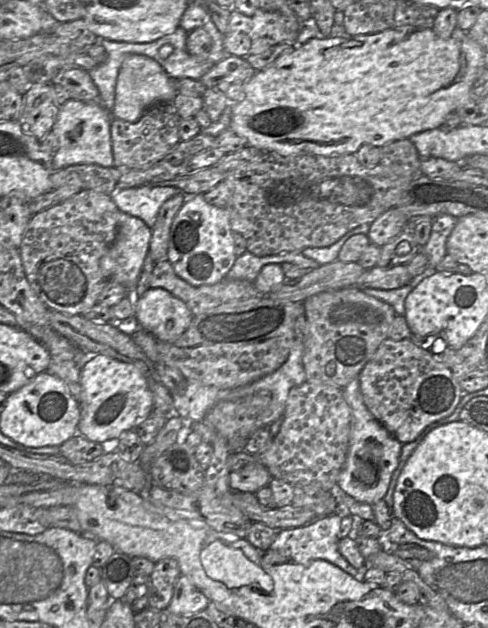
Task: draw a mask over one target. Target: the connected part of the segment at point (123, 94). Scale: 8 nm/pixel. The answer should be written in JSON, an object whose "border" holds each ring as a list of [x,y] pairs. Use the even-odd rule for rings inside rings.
{"border":[[[127,54],[122,62],[115,88],[115,102],[110,112],[112,118],[136,122],[150,107],[172,102],[178,94],[176,81],[154,59]]]}

